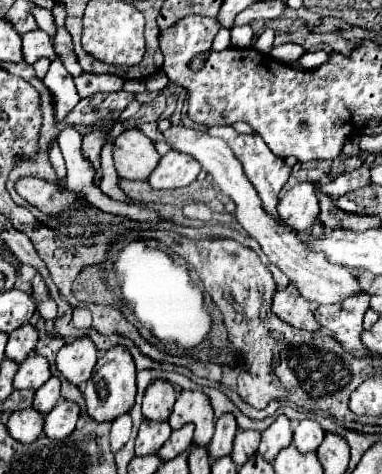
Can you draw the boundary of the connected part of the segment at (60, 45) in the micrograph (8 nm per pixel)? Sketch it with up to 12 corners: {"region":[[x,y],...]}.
{"region":[[57,26],[53,48],[71,76],[81,74],[71,36]]}

